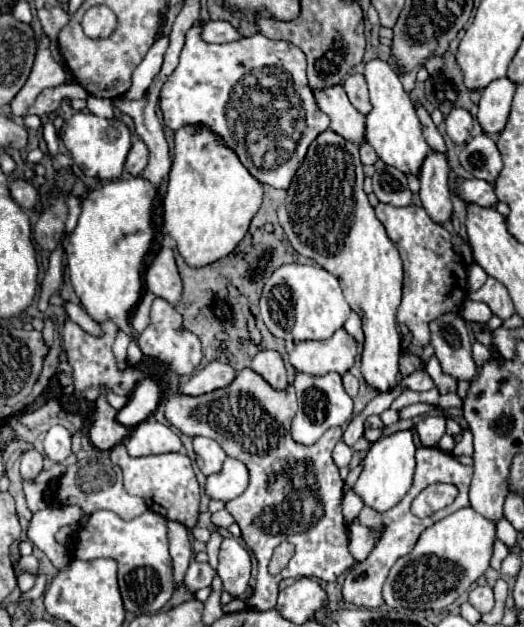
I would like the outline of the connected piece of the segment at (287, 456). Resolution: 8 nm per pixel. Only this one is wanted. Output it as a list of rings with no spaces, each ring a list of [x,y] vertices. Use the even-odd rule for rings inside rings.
[[[243,368],[229,386],[203,396],[177,394],[171,400],[167,398],[165,408],[167,420],[183,434],[219,440],[229,456],[235,456],[249,468],[251,480],[247,490],[227,502],[227,510],[237,520],[241,536],[259,564],[255,594],[249,600],[249,606],[257,610],[275,606],[277,586],[283,578],[313,576],[319,580],[335,580],[357,562],[349,552],[349,530],[341,512],[343,480],[331,458],[343,430],[339,426],[329,428],[317,444],[299,444],[291,438],[291,422],[297,412],[295,406],[297,396],[291,384],[285,390],[275,390],[255,370]],[[287,498],[293,498],[291,508],[283,508]],[[281,542],[295,544],[295,554],[279,576],[271,576],[267,564]]]

